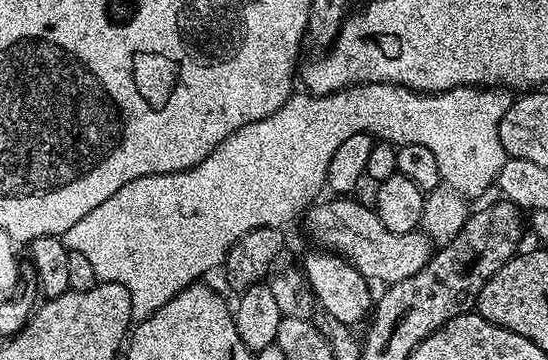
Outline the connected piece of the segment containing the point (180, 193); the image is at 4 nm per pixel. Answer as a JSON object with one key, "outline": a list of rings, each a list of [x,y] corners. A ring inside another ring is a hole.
{"outline":[[[392,82],[352,84],[334,94],[315,95],[307,92],[296,92],[286,104],[282,104],[282,108],[278,108],[278,112],[274,112],[254,124],[238,127],[230,137],[219,142],[214,148],[214,152],[210,156],[206,156],[206,160],[202,160],[194,168],[173,174],[142,176],[138,180],[118,188],[118,192],[114,192],[114,196],[110,196],[110,200],[102,200],[102,204],[98,204],[98,208],[93,208],[87,216],[82,216],[82,220],[78,220],[78,224],[74,224],[74,228],[67,230],[62,236],[62,241],[68,250],[82,252],[82,256],[86,256],[86,260],[94,267],[94,272],[100,282],[122,284],[122,288],[126,288],[126,292],[130,292],[133,319],[149,318],[154,316],[154,312],[158,312],[158,308],[162,308],[162,304],[166,304],[171,298],[176,298],[178,292],[182,292],[187,286],[199,283],[203,279],[200,278],[203,274],[210,273],[215,266],[216,269],[223,267],[224,259],[228,257],[229,248],[242,236],[246,236],[246,232],[263,226],[283,227],[285,225],[283,222],[290,221],[299,210],[300,213],[307,211],[308,207],[321,197],[320,189],[322,191],[325,189],[328,181],[328,169],[330,168],[330,156],[334,156],[334,152],[338,152],[338,147],[345,140],[350,140],[350,136],[355,134],[370,134],[373,139],[390,142],[397,147],[406,144],[423,144],[425,148],[430,148],[430,152],[434,152],[434,157],[438,159],[441,183],[449,186],[452,190],[456,190],[465,198],[475,200],[479,194],[484,194],[488,189],[493,189],[496,186],[496,178],[502,172],[502,164],[509,158],[508,153],[502,148],[502,140],[498,136],[498,124],[502,120],[502,116],[506,116],[506,108],[510,108],[512,101],[514,101],[514,94],[508,88],[456,86],[452,90],[443,90],[441,94],[421,94],[420,91],[412,90],[409,86],[396,86]]]}

